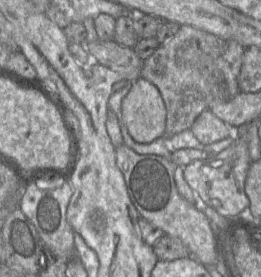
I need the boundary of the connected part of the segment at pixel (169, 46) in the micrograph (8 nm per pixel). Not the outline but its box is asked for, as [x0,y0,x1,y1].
[140,25,226,136]

